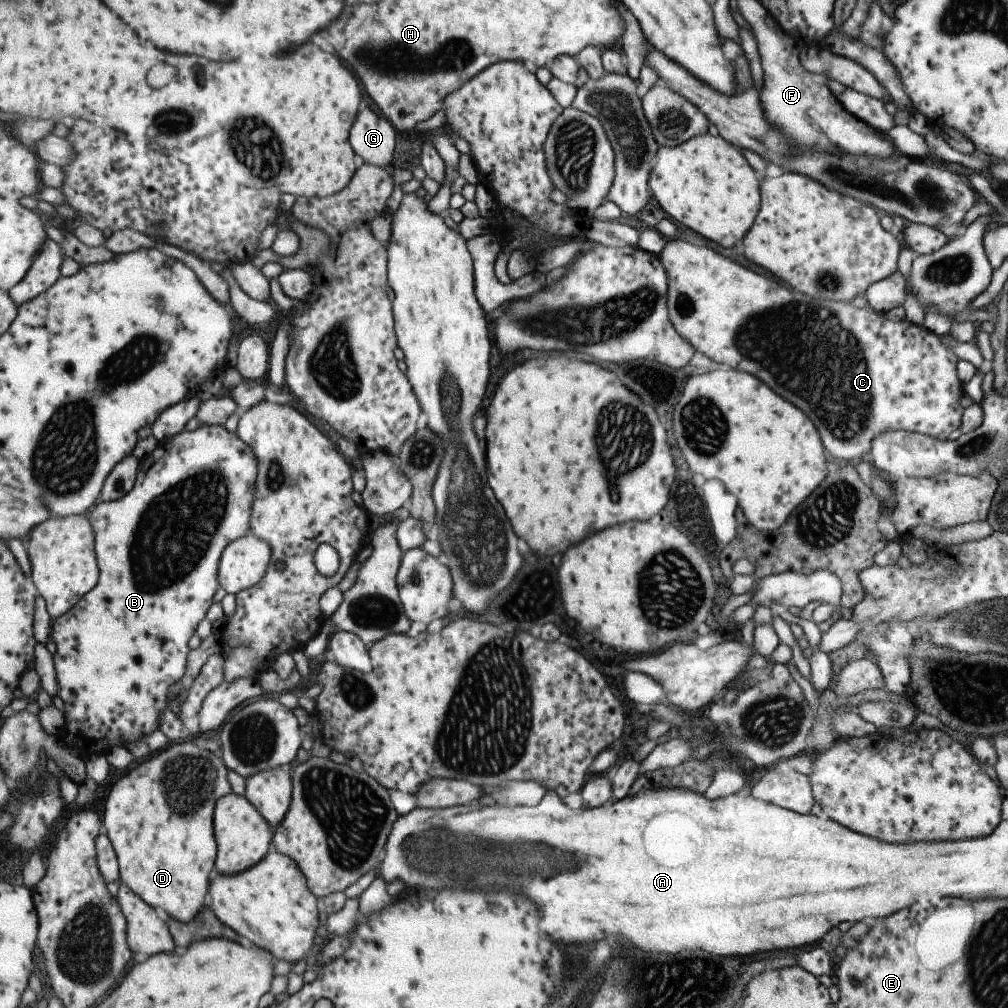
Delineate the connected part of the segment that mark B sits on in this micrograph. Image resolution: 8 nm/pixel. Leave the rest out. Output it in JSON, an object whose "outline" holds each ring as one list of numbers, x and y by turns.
{"outline":[[200,425,191,431,181,431,176,435,158,441,150,454,139,460,133,486,122,497,114,501,102,501,91,508,85,518,91,525,94,536,94,555,98,568,96,585,85,593,67,612,51,620,50,639,56,646,52,655,55,676,59,685,57,696,65,705,64,725,59,732,67,747,73,747,82,758,93,755,105,755,115,744,125,746,125,742,136,741,140,736,149,734,157,728,157,712,166,706,168,686,179,680,185,672,186,656,189,648,187,640,194,634,197,624,206,615,211,606,211,598,217,590,217,563,222,550,232,541,249,533,250,514,254,501,254,482,256,479,256,460,249,446,235,433,228,432,223,425]]}

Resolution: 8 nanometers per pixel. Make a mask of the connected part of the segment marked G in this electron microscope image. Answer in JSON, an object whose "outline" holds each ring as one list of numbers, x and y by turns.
{"outline":[[372,105,359,110,349,130,349,144,353,152,364,163,386,169,390,169,395,138,397,138,395,129]]}

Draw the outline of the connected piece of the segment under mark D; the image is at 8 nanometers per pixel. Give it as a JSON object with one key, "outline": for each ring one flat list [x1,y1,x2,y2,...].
{"outline":[[195,738,169,744,155,756,131,768,109,790,103,810,103,824,107,838,119,862,119,882,125,884,143,902,161,910,162,917,173,917,182,923,190,921,193,912,203,908,202,900,209,872,213,872,216,842,212,812,220,796,231,792,227,781,227,768,215,753,201,747]]}

